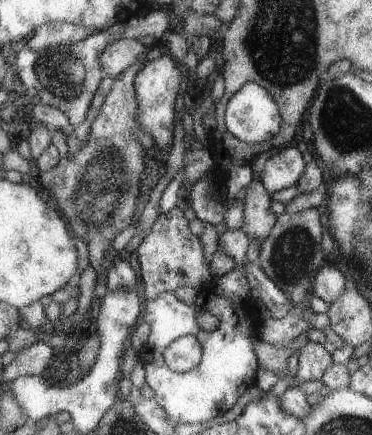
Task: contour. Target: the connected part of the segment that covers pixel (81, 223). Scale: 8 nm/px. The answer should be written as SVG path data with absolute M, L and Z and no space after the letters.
M144 60L137 62L114 80L105 104L93 120L91 136L87 138L87 141L81 143L81 148L75 154L70 156L70 153L67 152L57 166L41 176L45 188L49 188L55 196L57 205L55 207L59 210L61 218L65 218L69 224L69 234L74 240L77 238L87 244L89 264L95 273L101 272L101 269L104 268L107 258L105 253L109 247L111 248L113 238L133 223L135 206L139 200L139 182L141 182L141 174L145 170L145 158L143 158L145 152L143 152L143 146L137 141L143 126L141 126L140 118L141 108L137 104L136 98L136 78L144 66Z

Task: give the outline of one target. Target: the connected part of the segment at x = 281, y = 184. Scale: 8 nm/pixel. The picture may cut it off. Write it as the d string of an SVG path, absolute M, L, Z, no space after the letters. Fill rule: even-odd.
M287 145L274 151L273 155L265 162L260 180L265 188L273 194L277 190L296 186L307 165L301 150Z

